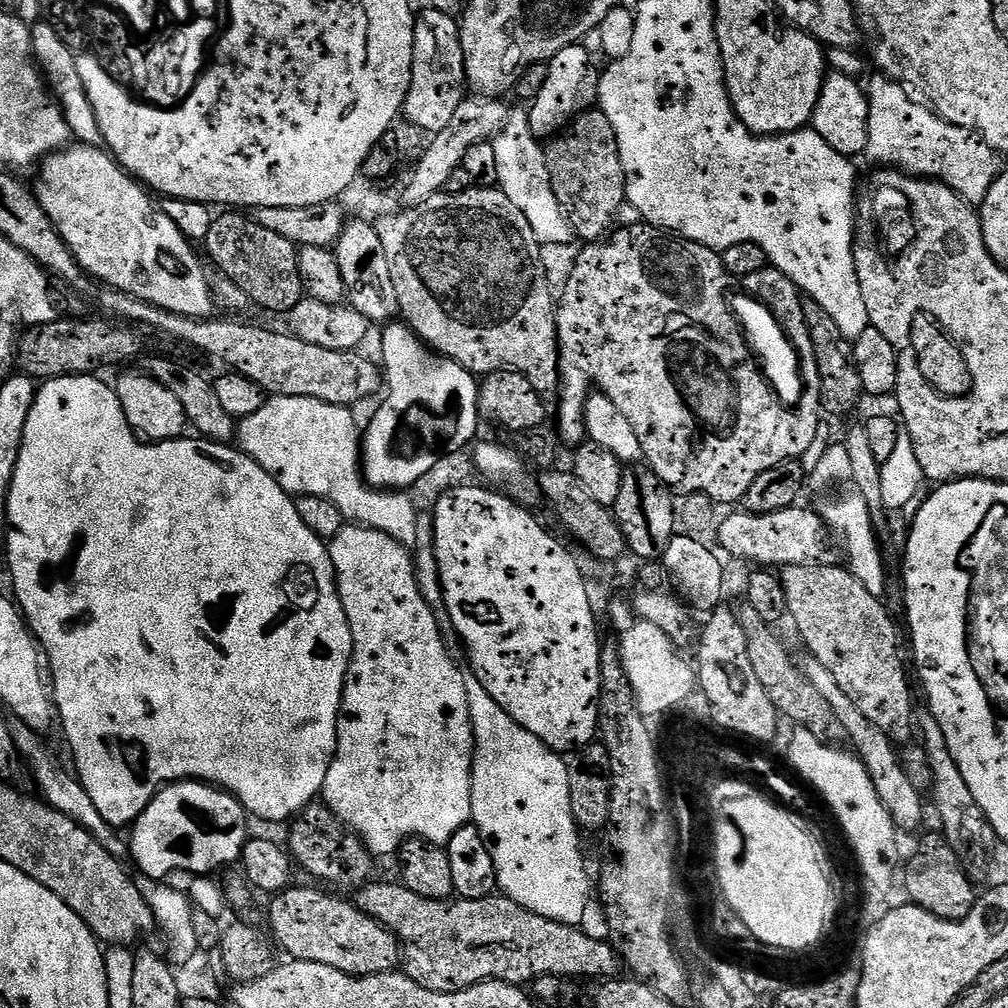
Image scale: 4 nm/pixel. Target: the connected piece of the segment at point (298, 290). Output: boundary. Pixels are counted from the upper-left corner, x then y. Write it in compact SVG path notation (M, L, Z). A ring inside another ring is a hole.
M228 210L223 214L225 216L217 215L213 219L210 232L202 241L203 247L208 247L208 256L216 263L219 275L232 280L253 305L257 304L268 312L291 312L306 296L298 270L296 245L274 234L274 230L258 226L239 211Z

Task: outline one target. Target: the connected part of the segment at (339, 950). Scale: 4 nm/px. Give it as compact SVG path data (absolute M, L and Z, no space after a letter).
M296 887L275 893L268 908L271 939L279 947L281 944L291 959L322 962L322 966L334 966L334 970L342 970L351 976L386 974L401 967L402 945L396 935L356 907L351 899L343 900L340 897L343 895L319 887Z

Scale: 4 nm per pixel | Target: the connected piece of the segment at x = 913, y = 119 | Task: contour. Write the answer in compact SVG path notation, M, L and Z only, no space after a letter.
M876 74L866 84L868 94L868 146L867 159L876 164L885 164L885 169L899 170L917 178L931 178L953 188L965 202L973 206L982 204L987 191L998 175L997 153L976 132L962 126L952 125L919 99L911 100L909 89L883 74Z

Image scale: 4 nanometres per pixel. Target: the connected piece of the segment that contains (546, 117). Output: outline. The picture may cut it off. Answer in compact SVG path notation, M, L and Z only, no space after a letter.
M579 43L566 46L566 50L558 50L558 54L548 61L546 82L527 109L530 130L540 142L551 140L580 113L589 111L597 103L601 73L598 68L596 72L596 64L592 60L595 60L593 53L588 52L583 43Z

